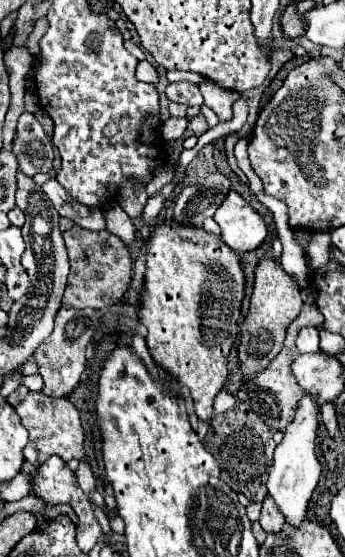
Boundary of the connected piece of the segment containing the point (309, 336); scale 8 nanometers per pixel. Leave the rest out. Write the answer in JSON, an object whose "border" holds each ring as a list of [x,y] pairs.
{"border":[[[302,328],[296,338],[296,346],[300,354],[314,354],[320,350],[320,338],[318,338],[318,328]]]}

